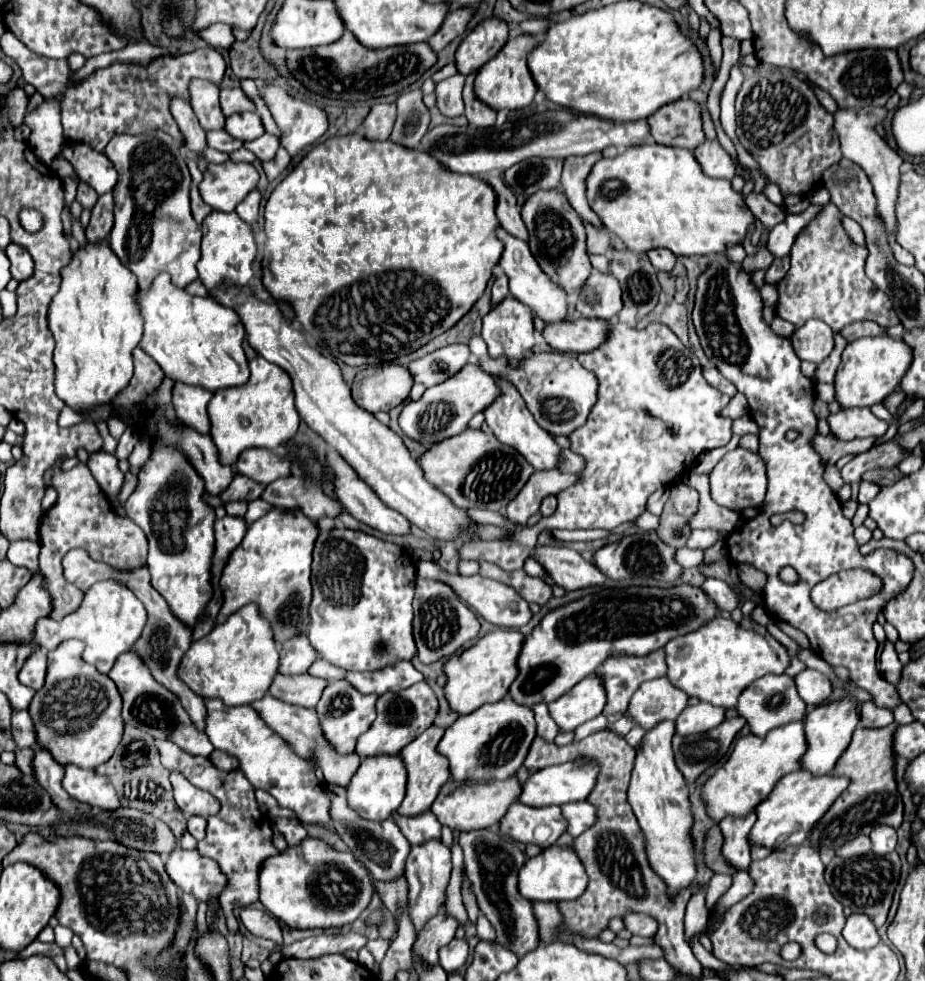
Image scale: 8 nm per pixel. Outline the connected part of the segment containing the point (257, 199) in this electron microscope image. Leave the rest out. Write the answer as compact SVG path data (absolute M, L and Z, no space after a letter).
M253 190L251 194L247 194L247 198L237 206L237 214L239 218L243 218L243 222L247 222L251 228L259 222L259 206L261 206L261 194L259 190Z

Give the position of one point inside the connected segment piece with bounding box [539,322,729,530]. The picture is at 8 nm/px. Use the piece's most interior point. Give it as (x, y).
(655, 414)

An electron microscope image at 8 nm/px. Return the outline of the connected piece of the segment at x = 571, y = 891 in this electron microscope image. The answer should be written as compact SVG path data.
M551 846L541 850L539 856L529 858L519 870L519 892L523 898L533 902L559 902L559 900L575 900L587 888L587 874L583 870L581 860L569 848Z

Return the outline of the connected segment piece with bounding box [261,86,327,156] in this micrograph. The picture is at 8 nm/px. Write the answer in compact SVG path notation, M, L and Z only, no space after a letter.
M263 86L261 94L281 130L281 146L291 156L325 134L327 116L321 108L295 100L277 86Z

